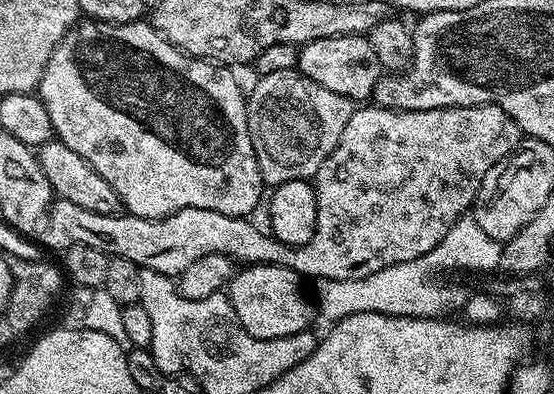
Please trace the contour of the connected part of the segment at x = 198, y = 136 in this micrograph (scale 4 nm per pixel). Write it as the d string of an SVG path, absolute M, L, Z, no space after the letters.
M81 21L74 26L72 31L68 31L62 37L60 45L53 51L52 57L49 59L47 69L41 78L41 86L39 94L43 105L47 105L47 113L51 116L51 123L53 125L53 132L56 138L63 145L67 145L67 149L75 149L75 153L79 153L79 157L83 157L83 161L87 161L99 173L99 177L103 177L103 181L107 181L107 185L111 185L111 189L115 189L115 193L121 198L121 206L130 215L138 215L144 219L162 219L168 215L179 213L183 209L211 209L215 213L223 213L224 215L240 215L242 217L252 216L253 210L257 206L262 206L263 195L261 199L261 190L263 184L261 181L261 174L259 173L259 161L255 157L255 145L251 141L251 133L249 132L249 105L247 102L246 92L241 92L241 87L237 84L237 79L232 75L228 66L222 65L216 61L208 59L197 59L194 55L189 55L186 51L179 50L171 41L167 41L167 37L163 37L160 31L153 26L149 21L138 21L135 23L98 23L96 21Z

